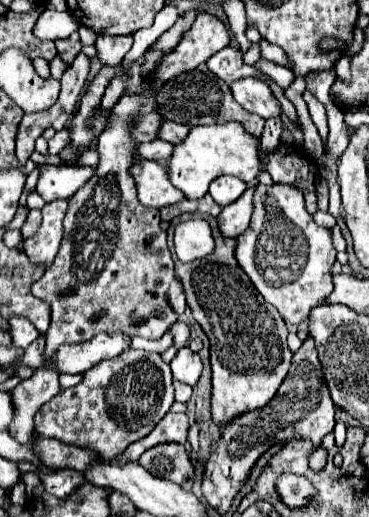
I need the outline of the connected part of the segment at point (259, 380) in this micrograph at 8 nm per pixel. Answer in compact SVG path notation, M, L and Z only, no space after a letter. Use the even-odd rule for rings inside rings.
M199 217L213 229L215 251L199 263L185 265L175 259L175 271L185 285L187 305L191 307L195 321L203 327L211 341L211 413L215 425L225 429L225 425L229 425L235 417L261 409L275 397L289 373L293 353L287 347L287 327L281 315L255 291L253 283L235 259L237 239L225 239L215 217Z

